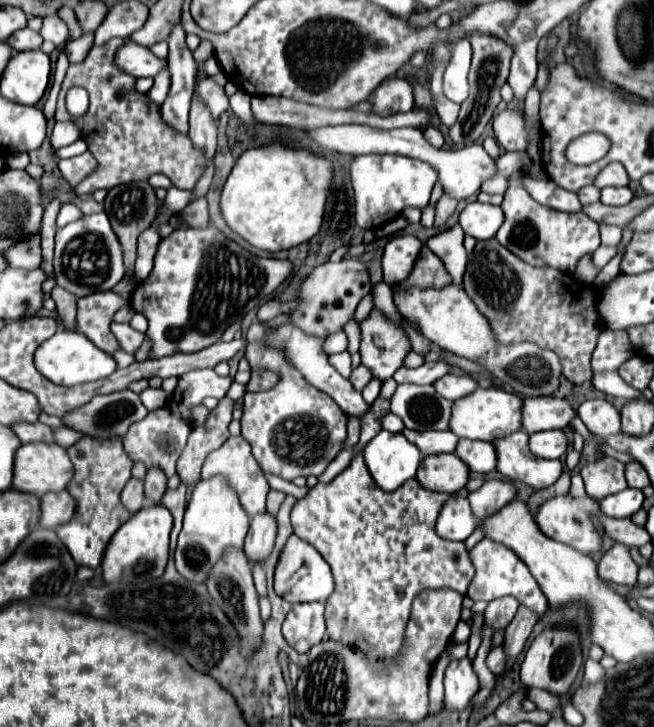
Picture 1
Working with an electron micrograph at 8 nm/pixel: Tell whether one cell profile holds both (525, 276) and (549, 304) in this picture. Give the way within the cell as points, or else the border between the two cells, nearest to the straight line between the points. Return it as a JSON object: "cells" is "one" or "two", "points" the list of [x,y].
{"cells":"one","points":[[551,300]]}

